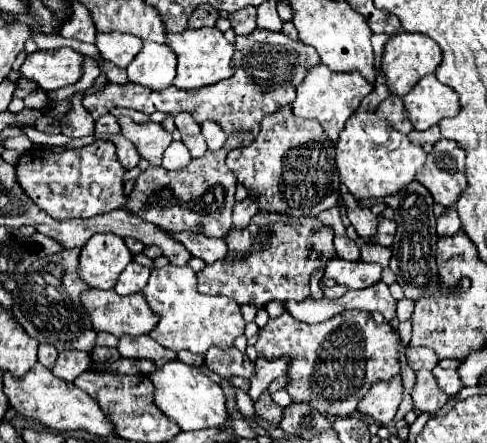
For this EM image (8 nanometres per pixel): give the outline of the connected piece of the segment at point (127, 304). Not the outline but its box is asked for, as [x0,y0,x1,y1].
[83,289,159,337]

